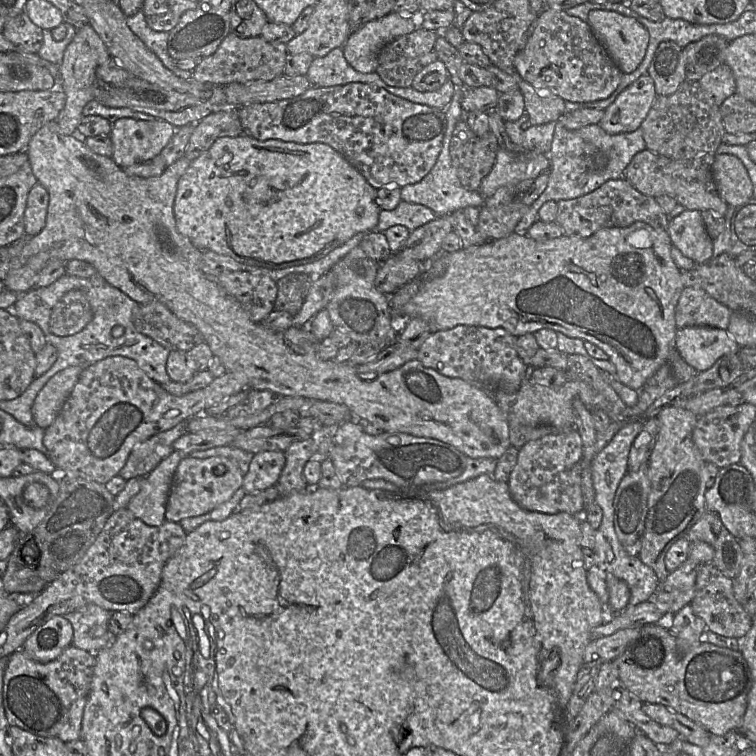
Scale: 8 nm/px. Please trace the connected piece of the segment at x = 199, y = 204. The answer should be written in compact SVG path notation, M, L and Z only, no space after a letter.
M242 134L236 137L222 137L199 157L191 161L181 176L174 201L174 217L179 233L188 237L199 250L211 250L217 254L228 255L235 260L253 266L270 269L283 269L317 261L335 248L345 244L358 233L376 230L381 208L376 203L377 189L370 185L365 177L353 167L339 152L328 144L315 142L301 144L277 139L260 141Z

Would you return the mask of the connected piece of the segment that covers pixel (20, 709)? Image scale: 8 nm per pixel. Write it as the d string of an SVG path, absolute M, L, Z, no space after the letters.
M73 644L65 648L55 660L47 663L29 658L22 649L12 653L7 658L3 674L3 707L9 726L17 726L40 737L58 738L64 743L79 740L95 665L95 654L77 648Z

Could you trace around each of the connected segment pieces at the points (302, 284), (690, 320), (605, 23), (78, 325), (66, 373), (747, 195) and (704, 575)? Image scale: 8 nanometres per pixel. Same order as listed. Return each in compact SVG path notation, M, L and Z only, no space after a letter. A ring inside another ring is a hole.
M291 273L279 279L276 282L278 292L274 309L294 317L300 311L315 279L304 273Z
M685 287L675 308L677 329L692 326L710 326L727 330L732 311L695 287Z
M594 9L588 24L623 74L641 64L649 43L647 29L636 19L615 11Z
M78 290L68 291L57 303L50 318L50 331L56 336L80 332L92 319L86 296ZM63 310L63 323L59 319Z
M82 366L68 367L56 373L41 389L32 406L38 427L45 430L52 425L84 370Z
M716 154L713 179L720 197L732 207L753 197L753 185L742 161L732 154Z
M711 562L701 564L698 567L694 597L690 605L693 613L705 622L707 629L718 635L740 639L751 628L753 618L736 600L732 579L726 577Z

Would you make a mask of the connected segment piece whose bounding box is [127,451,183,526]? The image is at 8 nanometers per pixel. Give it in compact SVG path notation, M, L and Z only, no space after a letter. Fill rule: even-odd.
M172 451L151 472L142 478L139 492L127 508L150 526L159 526L165 520L166 504L171 484L183 455Z

